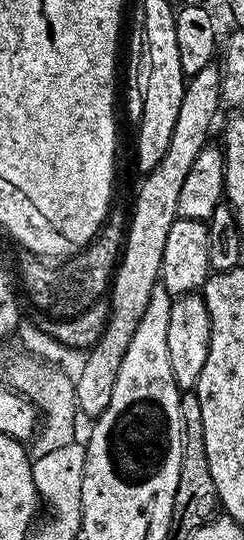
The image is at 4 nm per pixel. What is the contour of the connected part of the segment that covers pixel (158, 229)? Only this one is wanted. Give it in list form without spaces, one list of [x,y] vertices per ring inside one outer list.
[[[212,62],[205,66],[195,76],[187,80],[185,94],[181,98],[181,110],[177,113],[177,123],[173,125],[173,135],[169,138],[169,150],[165,150],[165,158],[157,162],[157,166],[146,173],[143,185],[135,196],[135,209],[129,212],[129,223],[125,228],[123,241],[123,255],[119,258],[114,277],[109,289],[109,307],[105,327],[97,343],[86,353],[87,361],[79,368],[79,376],[74,377],[76,402],[78,411],[84,416],[98,418],[103,413],[105,406],[109,406],[109,398],[113,394],[113,386],[117,382],[117,370],[121,370],[121,358],[125,358],[125,350],[129,350],[129,342],[133,342],[133,334],[137,331],[137,324],[141,322],[141,314],[145,314],[145,306],[149,306],[149,294],[160,283],[161,262],[165,254],[165,238],[169,238],[169,226],[179,216],[177,198],[181,198],[181,185],[189,170],[193,170],[193,162],[197,162],[197,154],[207,147],[212,139],[211,127],[215,124],[215,115],[219,112],[219,104],[223,100],[221,90],[221,68],[218,63]]]

